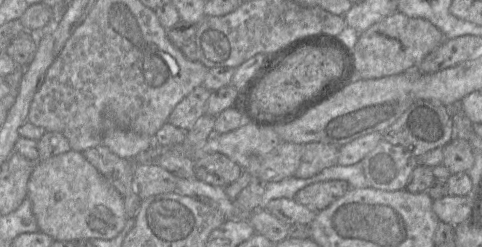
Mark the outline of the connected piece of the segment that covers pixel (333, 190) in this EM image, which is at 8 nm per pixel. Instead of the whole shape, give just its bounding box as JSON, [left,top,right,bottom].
[293,180,351,212]

